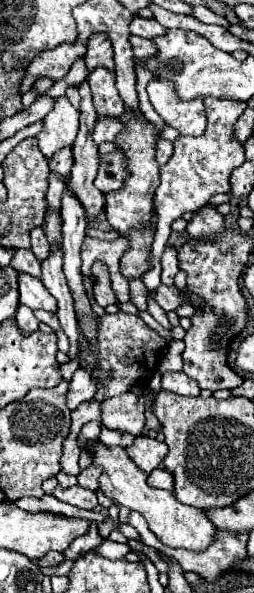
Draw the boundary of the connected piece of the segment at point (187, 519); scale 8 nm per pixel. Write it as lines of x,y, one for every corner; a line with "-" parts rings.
91,441
85,445
87,449
95,449
93,461
97,465
103,467
103,473
99,477
99,485
103,489
103,493
107,497
111,497
115,503
131,509
131,511
139,511
147,523
149,529
159,537
159,541
167,547
181,547
181,549
189,549
189,551
205,551
205,547
209,547
209,543
213,543
213,535
215,535
215,525
203,515
201,509
189,507
189,505
181,505
175,495
171,491
161,491
161,489
153,489
147,485
147,473
141,471
125,453
125,449
115,447
115,449
107,449
103,443
99,441

